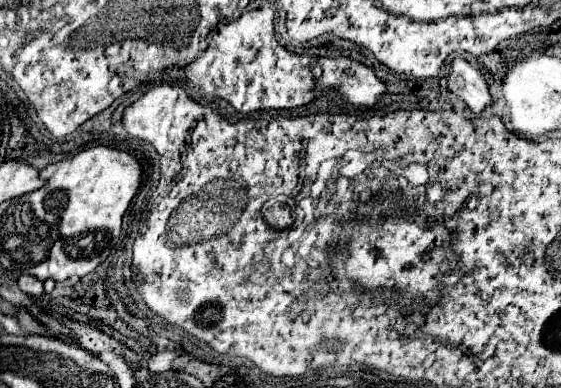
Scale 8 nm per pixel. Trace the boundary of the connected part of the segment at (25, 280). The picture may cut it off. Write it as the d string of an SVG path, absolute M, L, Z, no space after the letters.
M21 275L19 277L19 289L31 297L41 297L43 295L43 283L31 275Z

